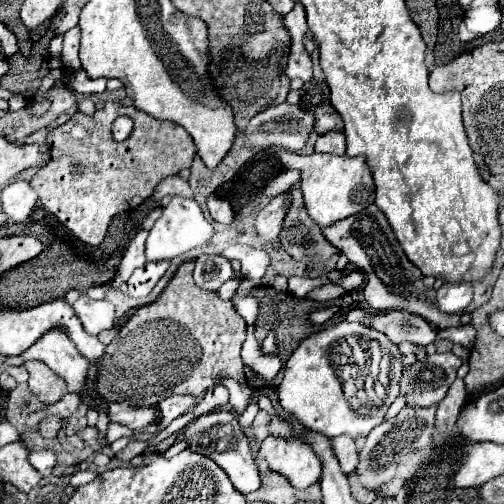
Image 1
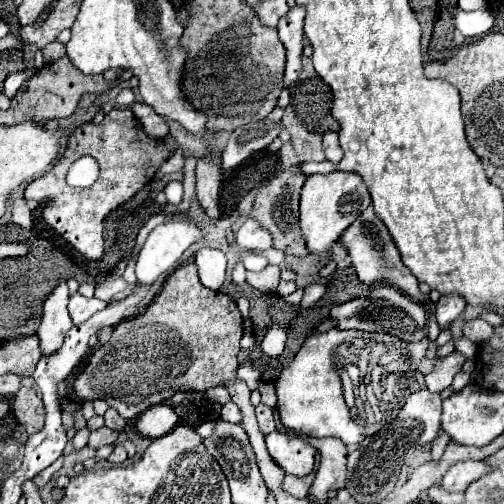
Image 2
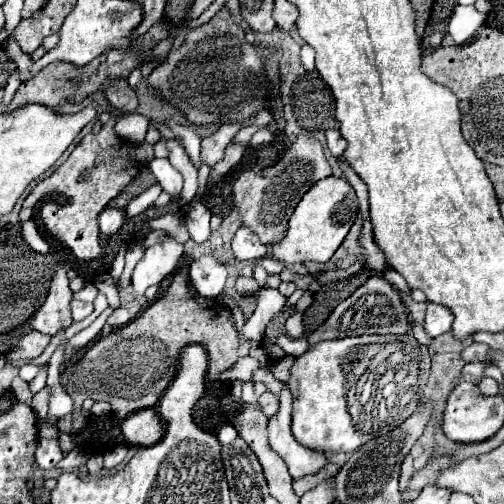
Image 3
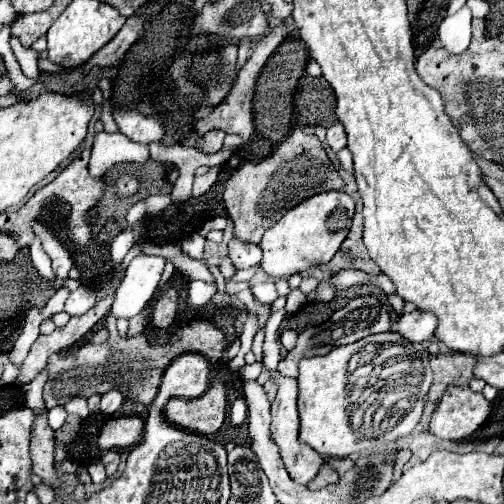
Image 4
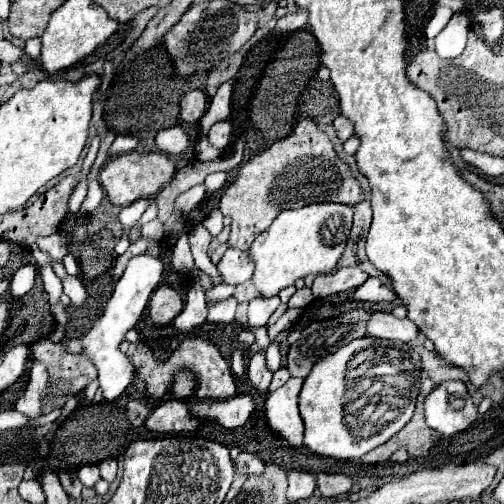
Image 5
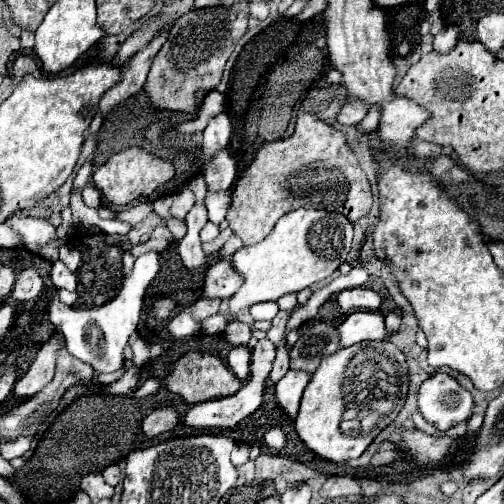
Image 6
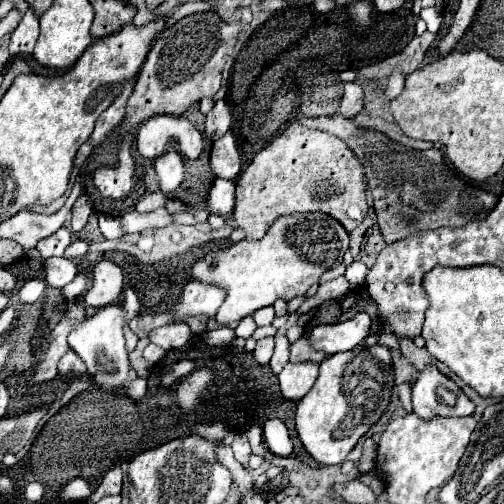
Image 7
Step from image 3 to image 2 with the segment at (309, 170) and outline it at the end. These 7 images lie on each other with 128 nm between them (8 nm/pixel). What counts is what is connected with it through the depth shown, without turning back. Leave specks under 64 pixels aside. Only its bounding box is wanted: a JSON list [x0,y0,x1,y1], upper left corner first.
[252,166,308,256]

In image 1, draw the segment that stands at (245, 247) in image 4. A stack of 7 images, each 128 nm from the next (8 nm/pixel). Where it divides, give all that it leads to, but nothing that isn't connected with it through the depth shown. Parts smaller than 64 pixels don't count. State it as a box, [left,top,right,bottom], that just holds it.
[254,192,292,244]

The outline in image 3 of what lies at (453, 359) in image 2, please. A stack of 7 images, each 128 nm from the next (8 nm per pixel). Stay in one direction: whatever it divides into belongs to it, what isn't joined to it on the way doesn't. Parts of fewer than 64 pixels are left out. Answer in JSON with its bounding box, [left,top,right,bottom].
[462,342,488,362]

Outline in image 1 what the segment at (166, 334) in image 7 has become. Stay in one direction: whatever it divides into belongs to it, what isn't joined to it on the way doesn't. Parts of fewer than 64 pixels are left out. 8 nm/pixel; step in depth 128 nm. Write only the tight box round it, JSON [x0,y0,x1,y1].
[194,254,238,292]

